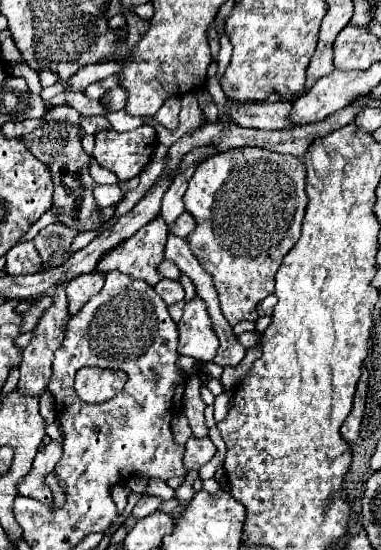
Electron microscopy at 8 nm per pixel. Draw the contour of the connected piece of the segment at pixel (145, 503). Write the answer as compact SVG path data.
M142 495L142 499L134 505L134 509L132 509L132 515L136 517L136 519L142 519L142 517L146 517L146 515L150 515L150 513L154 513L158 507L162 505L162 499L160 497L152 497L152 495Z

